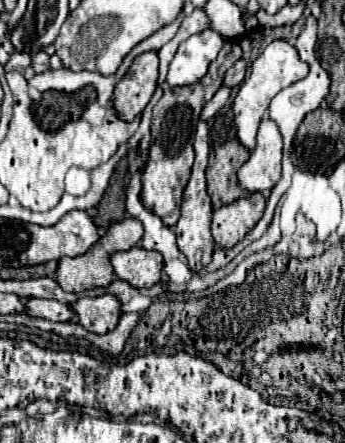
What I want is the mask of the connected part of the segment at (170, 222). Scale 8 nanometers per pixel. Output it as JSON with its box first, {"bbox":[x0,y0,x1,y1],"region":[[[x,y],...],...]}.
{"bbox":[141,40,241,228],"region":[[[225,40],[219,56],[211,62],[207,74],[191,86],[169,88],[163,98],[153,108],[153,122],[151,122],[151,148],[147,166],[141,176],[141,202],[147,210],[157,214],[165,226],[173,228],[179,220],[179,206],[181,194],[187,184],[193,166],[193,134],[199,122],[199,112],[203,104],[221,88],[227,68],[231,68],[241,58],[241,46],[237,40]]]}

